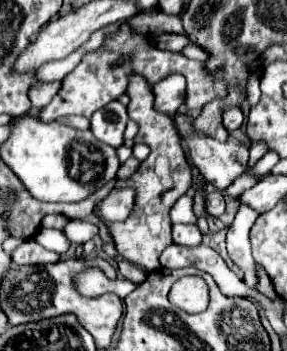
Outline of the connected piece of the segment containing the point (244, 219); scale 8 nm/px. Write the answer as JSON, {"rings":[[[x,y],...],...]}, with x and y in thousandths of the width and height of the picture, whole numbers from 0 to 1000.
{"rings":[[[836,590],[836,601],[822,607],[822,624],[815,624],[815,635],[808,635],[808,647],[794,652],[794,670],[787,670],[794,726],[843,766],[850,806],[878,823],[899,818],[899,778],[892,778],[892,749],[885,749],[878,721],[871,721],[864,664],[871,664],[892,618],[899,618],[899,607],[885,595]]]}

